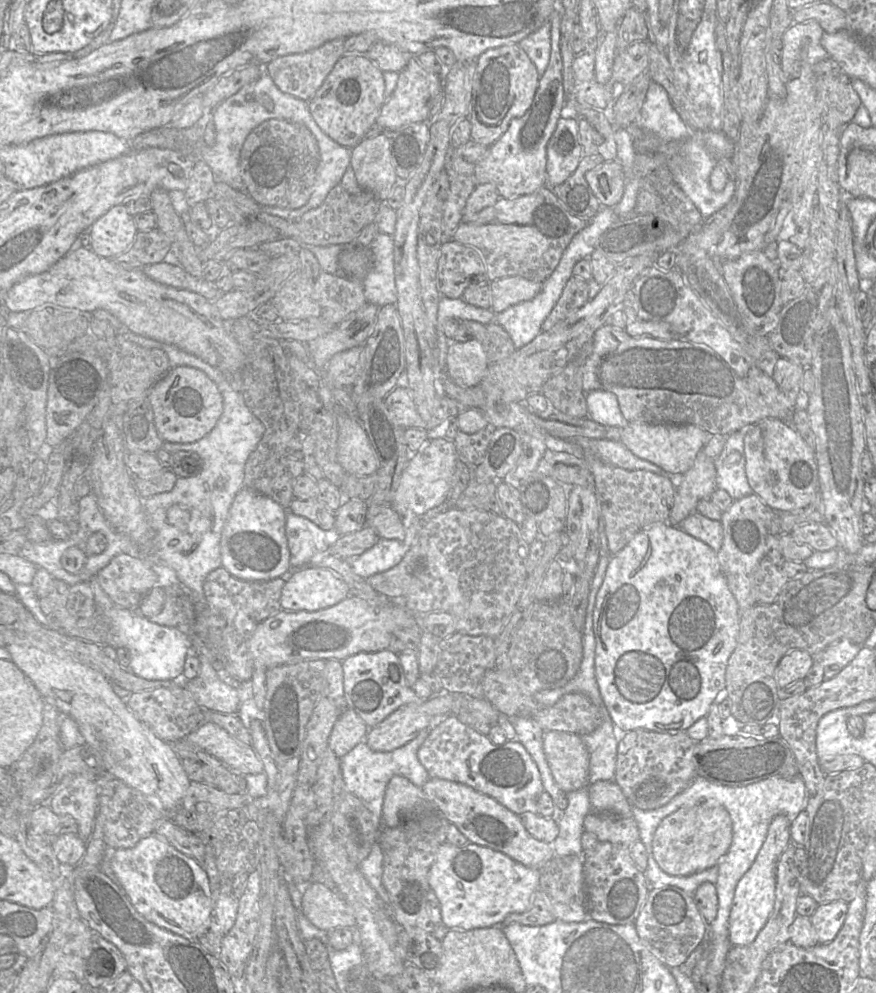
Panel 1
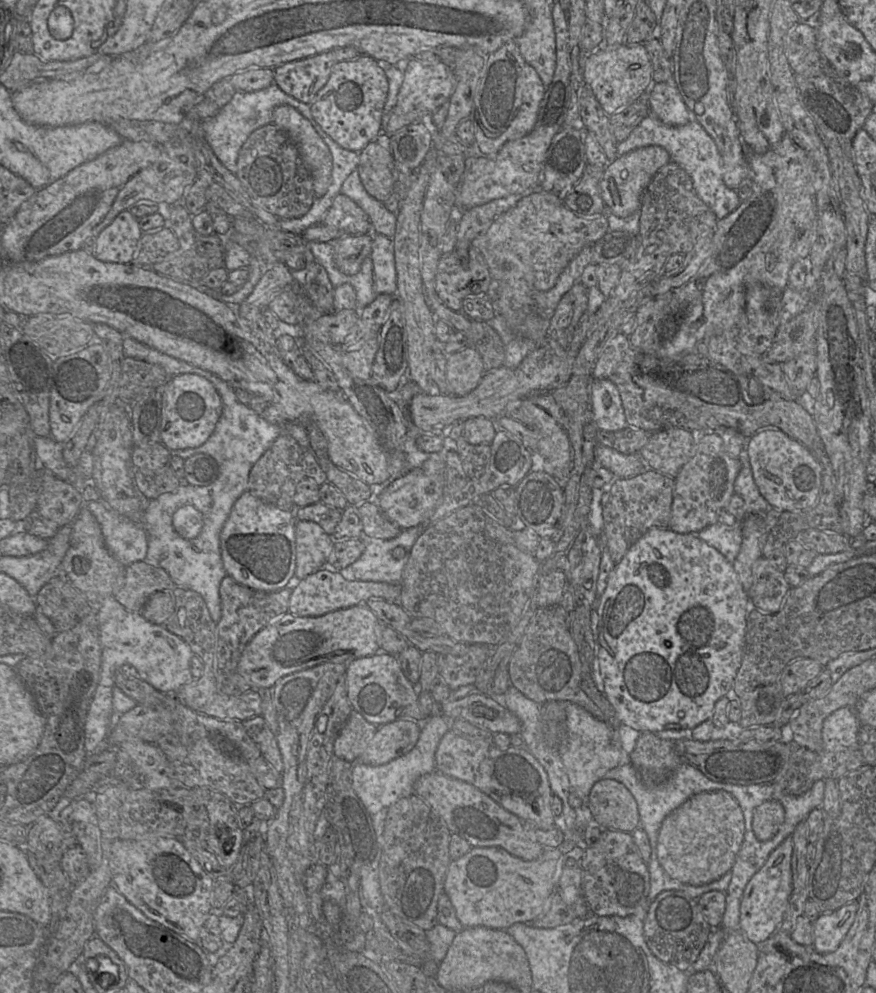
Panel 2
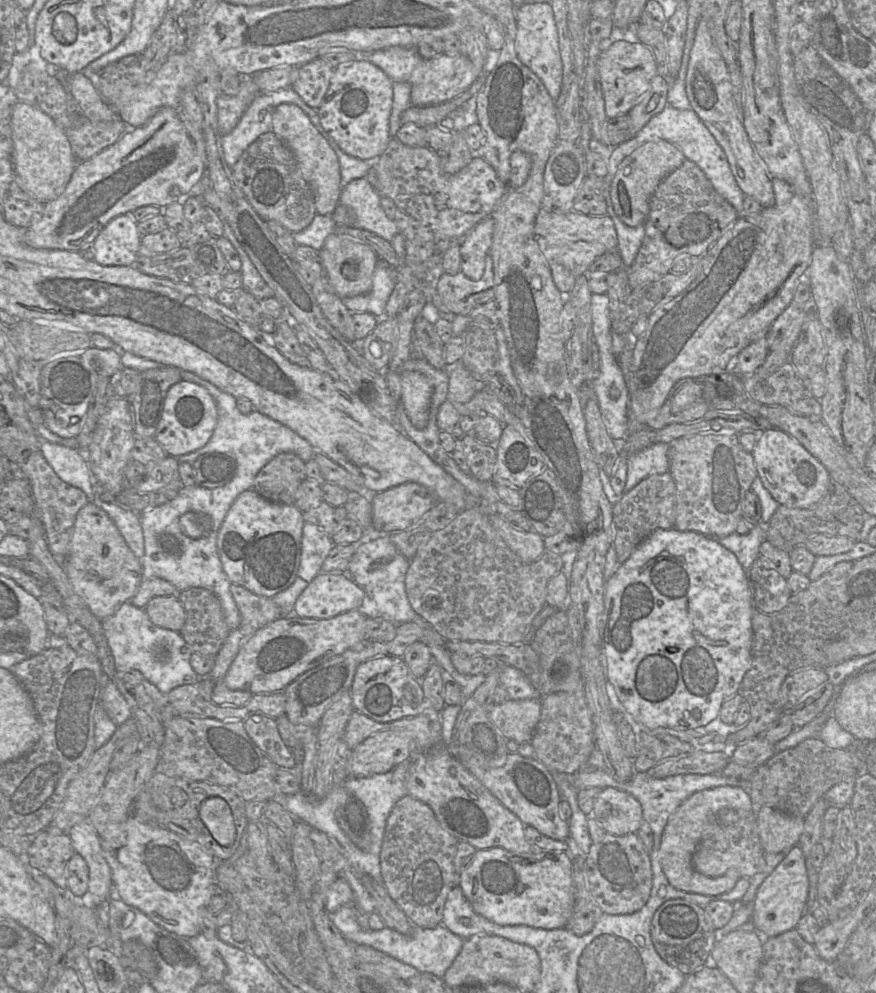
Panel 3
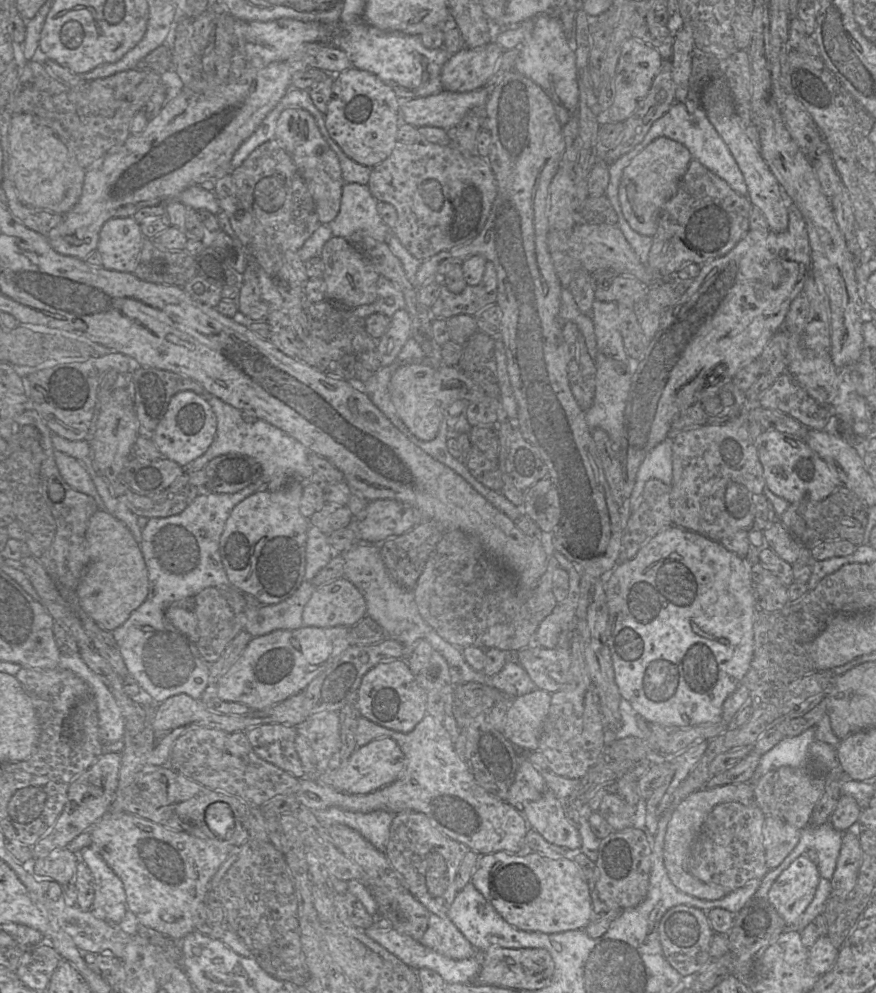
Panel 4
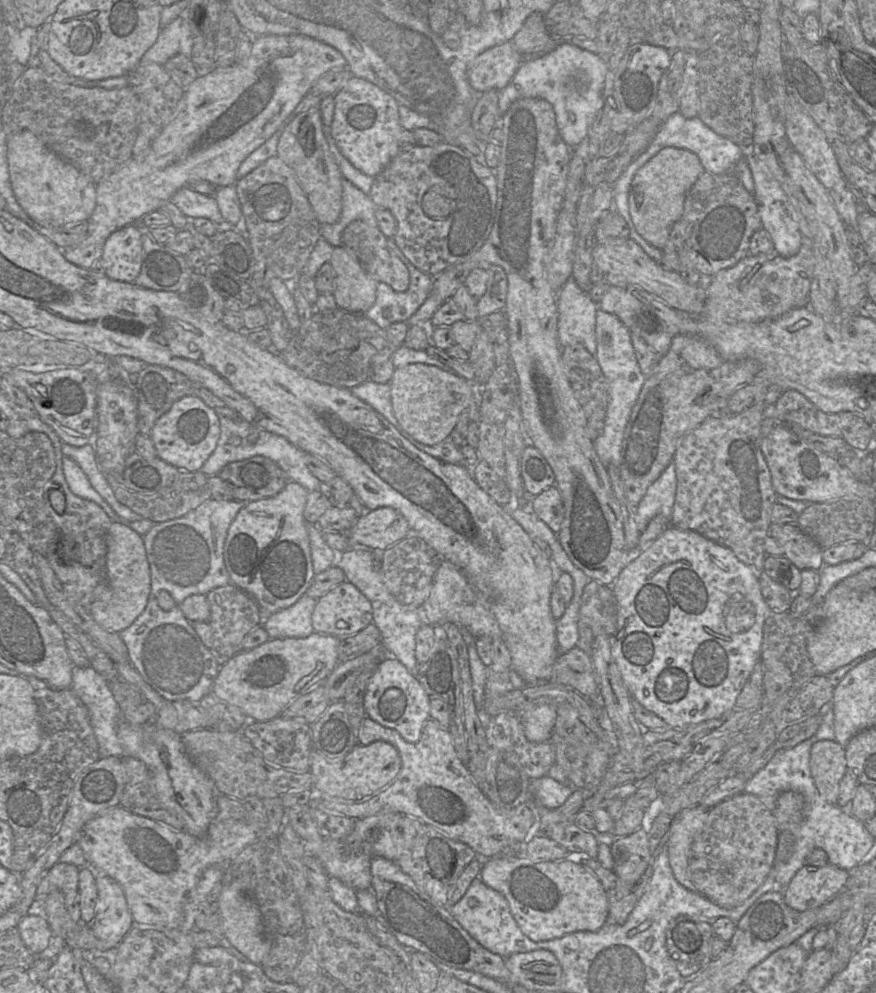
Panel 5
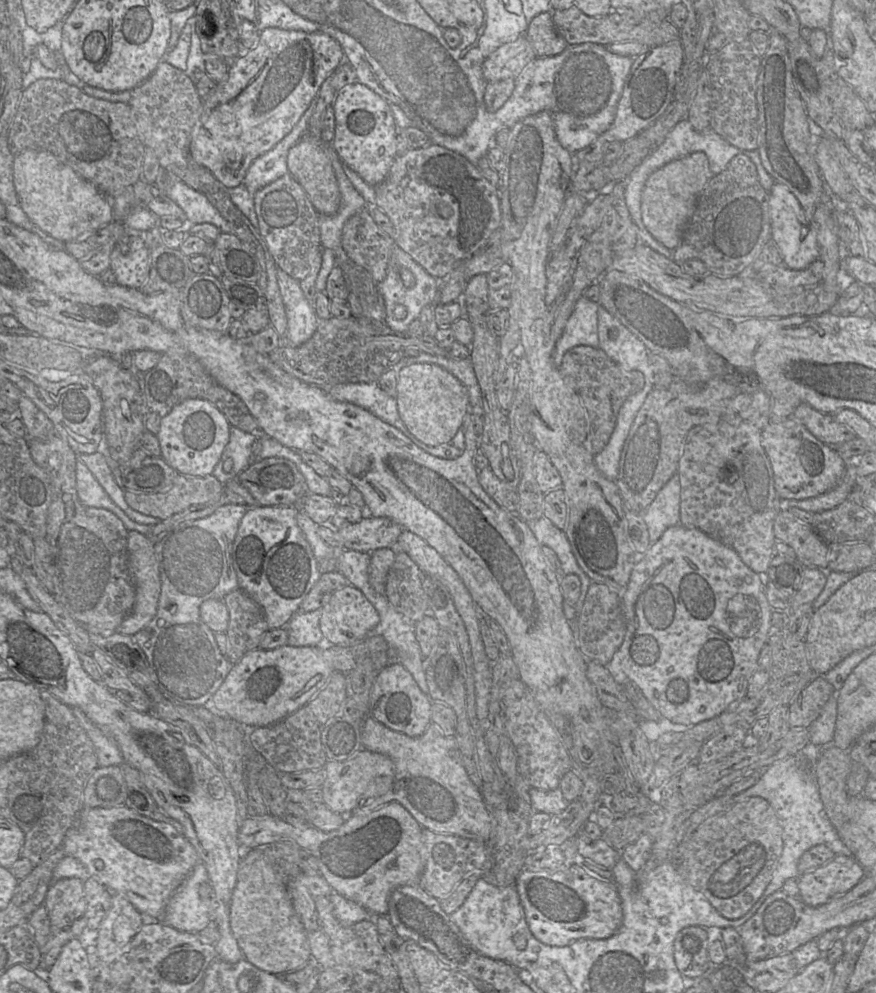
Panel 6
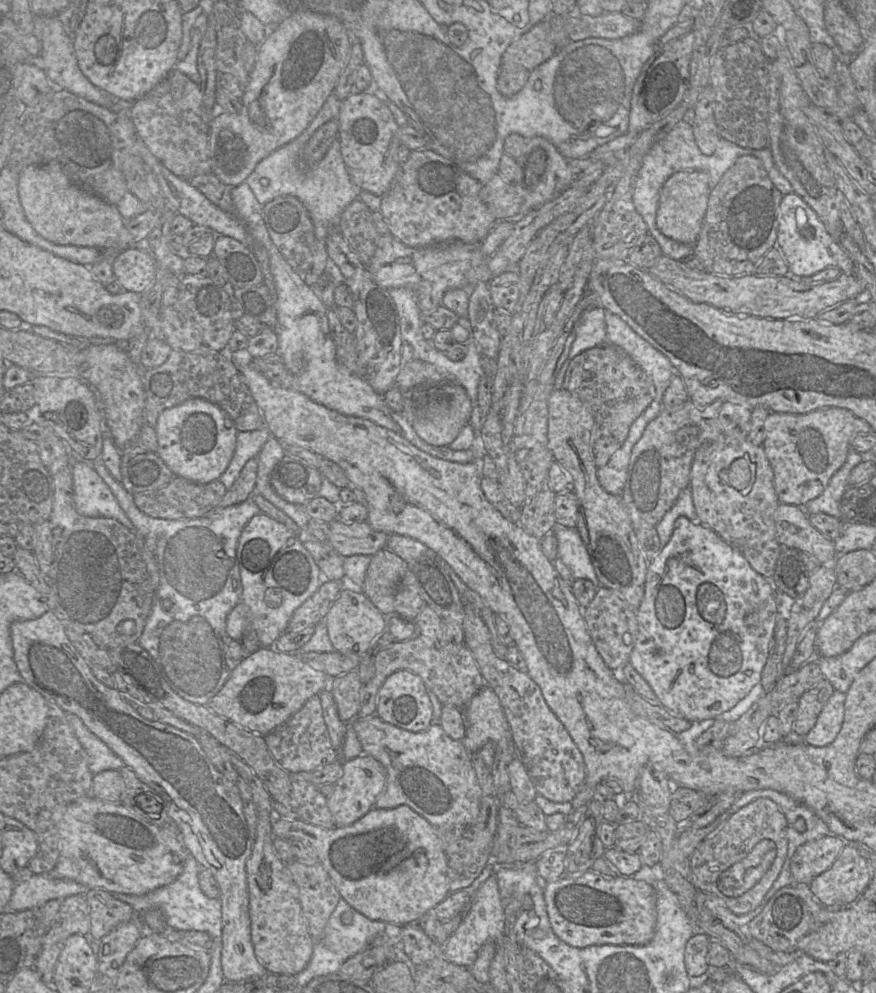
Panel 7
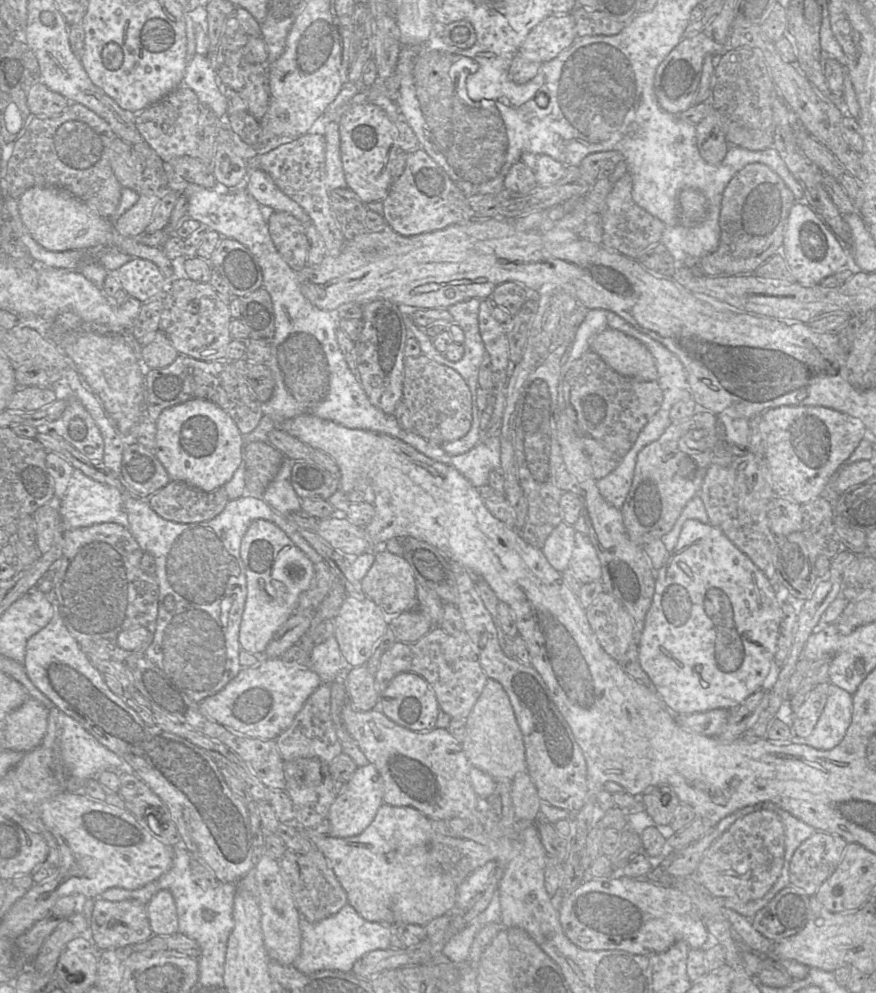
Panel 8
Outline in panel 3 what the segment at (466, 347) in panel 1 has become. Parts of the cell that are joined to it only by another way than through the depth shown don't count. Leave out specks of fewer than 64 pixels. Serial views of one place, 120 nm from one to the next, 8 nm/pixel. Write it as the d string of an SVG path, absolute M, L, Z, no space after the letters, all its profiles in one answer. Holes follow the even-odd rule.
M461 360L448 366L448 401L453 403L469 402L481 389L482 378L469 372Z

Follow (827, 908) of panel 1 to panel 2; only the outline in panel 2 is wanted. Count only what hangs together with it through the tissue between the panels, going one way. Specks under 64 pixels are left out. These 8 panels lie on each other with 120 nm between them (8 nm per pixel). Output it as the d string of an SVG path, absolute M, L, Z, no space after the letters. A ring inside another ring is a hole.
M856 901L831 913L821 914L813 923L813 948L821 954L835 951L851 925L858 910Z

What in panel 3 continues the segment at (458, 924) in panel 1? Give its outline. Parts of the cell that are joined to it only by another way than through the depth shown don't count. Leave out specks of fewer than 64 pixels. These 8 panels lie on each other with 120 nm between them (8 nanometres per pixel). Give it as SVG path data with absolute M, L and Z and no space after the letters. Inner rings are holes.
M504 848L477 850L468 866L460 873L458 886L477 914L498 925L527 925L547 930L564 928L575 903L572 867L572 857L566 852L534 849L533 855L520 857Z

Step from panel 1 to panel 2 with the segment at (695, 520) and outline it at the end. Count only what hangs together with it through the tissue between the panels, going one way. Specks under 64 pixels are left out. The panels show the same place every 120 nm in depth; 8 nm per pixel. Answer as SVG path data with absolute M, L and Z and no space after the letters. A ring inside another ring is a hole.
M718 522L704 528L697 535L717 549L731 563L740 551L742 533L739 524L733 526Z

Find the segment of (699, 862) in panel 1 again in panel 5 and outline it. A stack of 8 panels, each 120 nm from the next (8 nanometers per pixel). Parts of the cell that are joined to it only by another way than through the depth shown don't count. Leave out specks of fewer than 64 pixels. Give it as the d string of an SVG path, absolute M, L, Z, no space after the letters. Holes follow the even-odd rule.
M701 805L682 811L672 822L667 840L669 864L675 879L686 889L697 892L688 876L691 847L699 834L709 809Z

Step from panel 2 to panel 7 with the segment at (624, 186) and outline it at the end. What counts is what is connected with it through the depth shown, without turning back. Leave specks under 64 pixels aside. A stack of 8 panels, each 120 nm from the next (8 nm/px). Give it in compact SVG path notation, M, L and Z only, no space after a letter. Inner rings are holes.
M680 171L671 175L660 190L656 213L658 230L677 242L694 245L701 231L709 193L709 177L704 171Z

